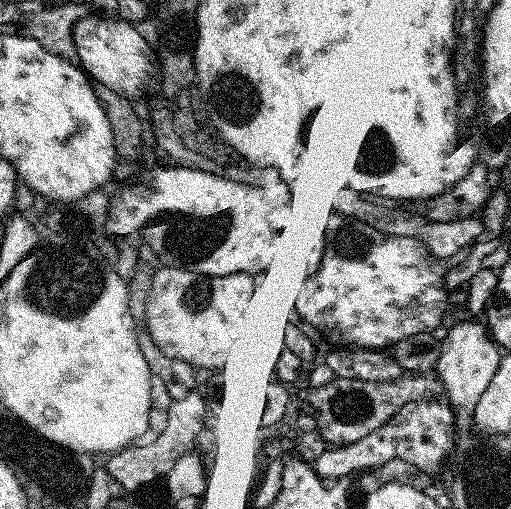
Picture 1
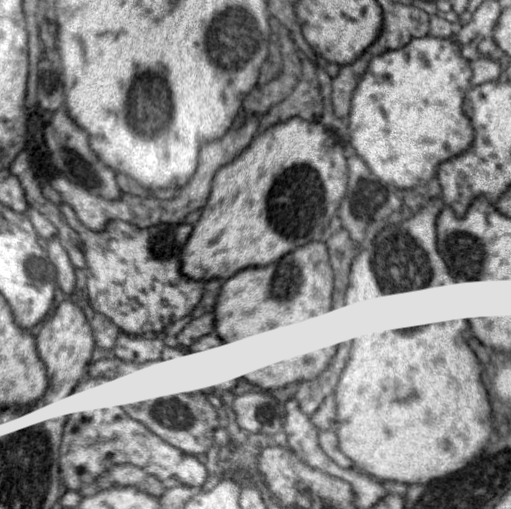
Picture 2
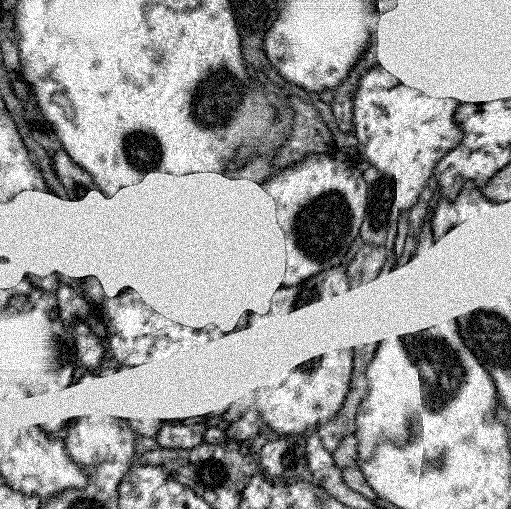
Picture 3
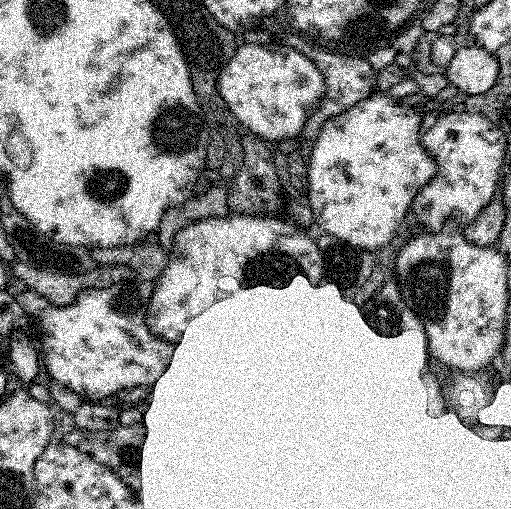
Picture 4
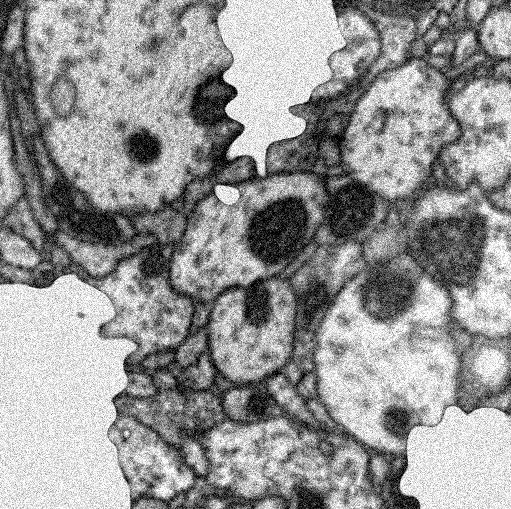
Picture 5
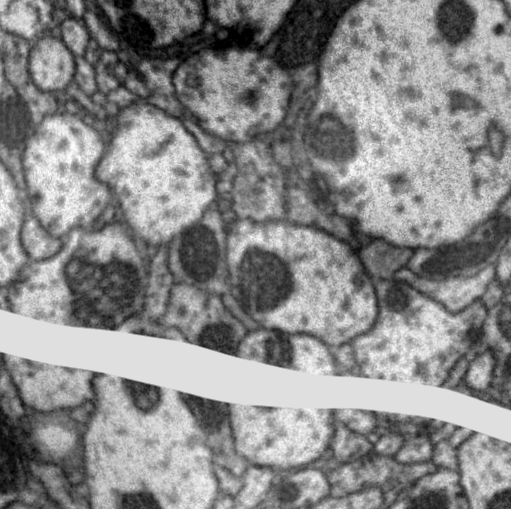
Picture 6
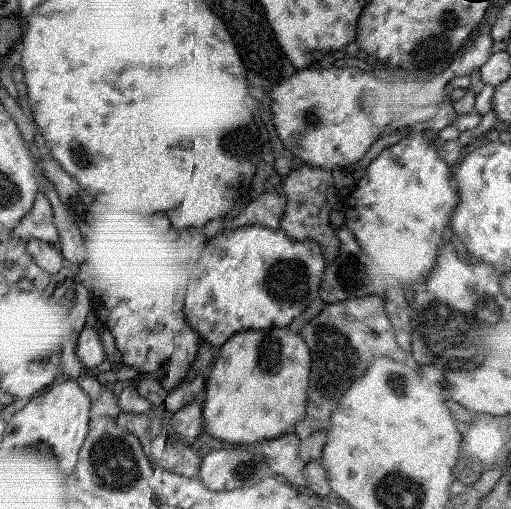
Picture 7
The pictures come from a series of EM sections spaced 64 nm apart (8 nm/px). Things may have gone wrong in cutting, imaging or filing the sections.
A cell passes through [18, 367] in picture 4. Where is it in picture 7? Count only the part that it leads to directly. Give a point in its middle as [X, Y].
[88, 349]

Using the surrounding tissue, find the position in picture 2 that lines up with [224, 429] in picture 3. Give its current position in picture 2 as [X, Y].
[176, 349]

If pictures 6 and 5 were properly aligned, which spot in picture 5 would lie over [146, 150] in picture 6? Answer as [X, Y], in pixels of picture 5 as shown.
[406, 113]

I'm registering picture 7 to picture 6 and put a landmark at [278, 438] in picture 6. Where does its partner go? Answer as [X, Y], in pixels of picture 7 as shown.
[260, 405]

